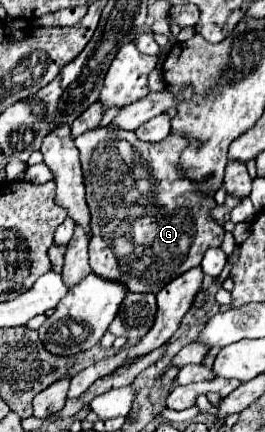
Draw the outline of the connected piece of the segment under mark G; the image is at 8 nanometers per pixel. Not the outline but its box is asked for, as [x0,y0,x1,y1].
[75,127,225,293]

